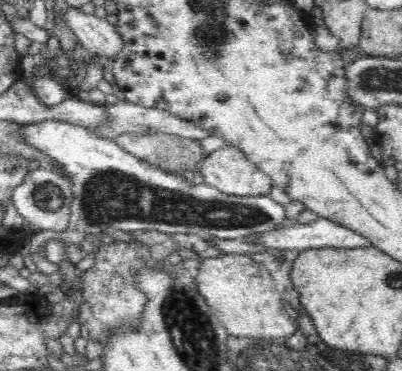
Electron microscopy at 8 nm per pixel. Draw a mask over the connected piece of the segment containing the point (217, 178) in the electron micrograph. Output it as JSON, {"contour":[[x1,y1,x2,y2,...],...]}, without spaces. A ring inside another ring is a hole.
{"contour":[[231,145,207,155,200,163,199,172,207,185,223,195,269,196,274,187,267,173,259,170,239,148]]}

